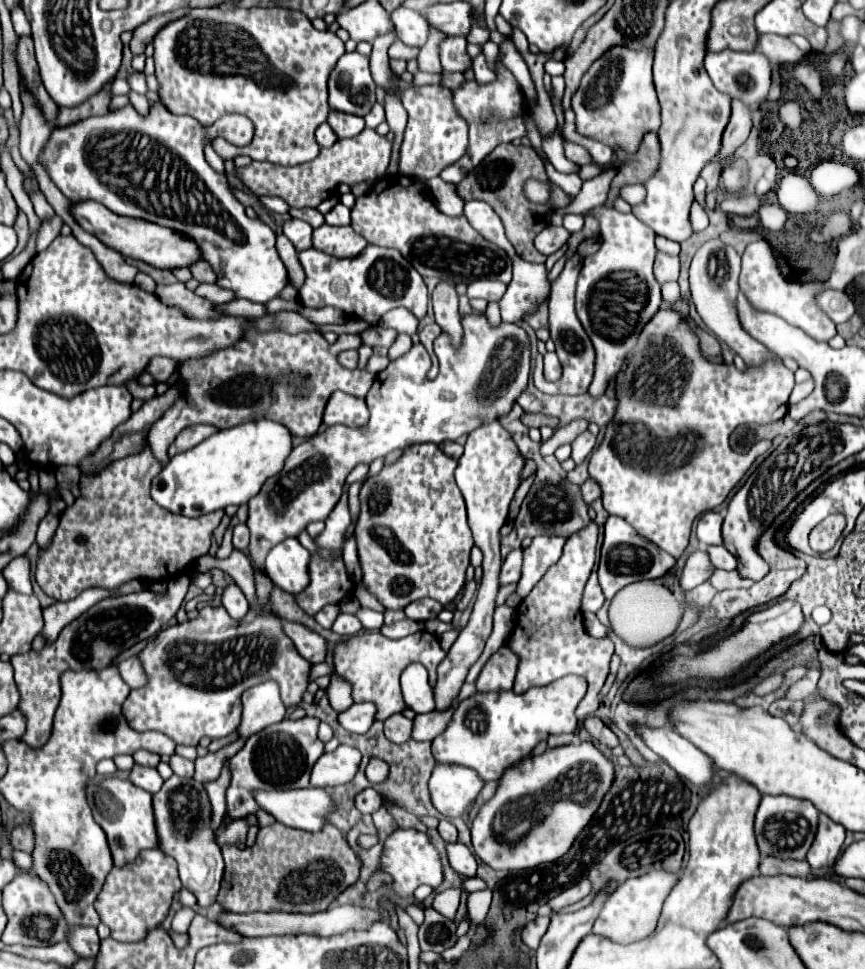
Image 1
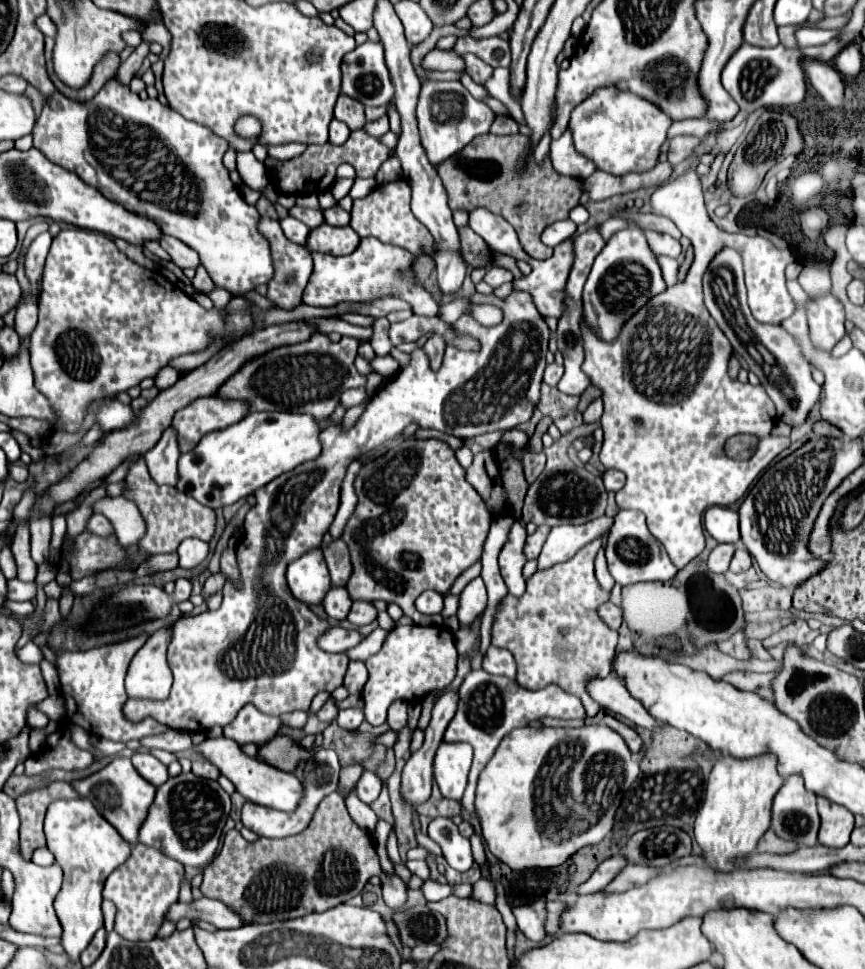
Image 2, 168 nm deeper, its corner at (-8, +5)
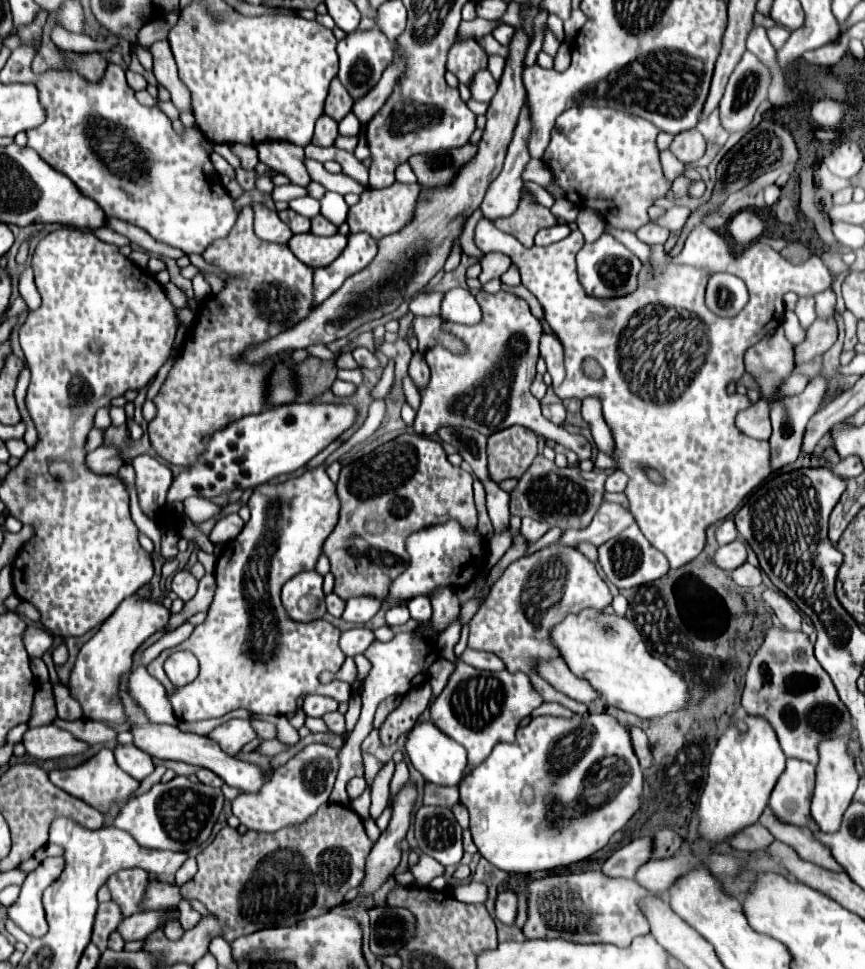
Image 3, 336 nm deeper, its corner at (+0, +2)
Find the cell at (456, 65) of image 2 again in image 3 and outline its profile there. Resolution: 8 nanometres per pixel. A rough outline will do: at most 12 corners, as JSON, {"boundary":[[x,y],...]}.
{"boundary":[[474,38],[456,40],[448,72],[470,86],[488,68],[488,54]]}

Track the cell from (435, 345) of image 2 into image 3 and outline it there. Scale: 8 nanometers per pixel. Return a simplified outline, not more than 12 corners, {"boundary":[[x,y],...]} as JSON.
{"boundary":[[416,352],[410,362],[410,378],[418,392],[430,380],[424,354]]}

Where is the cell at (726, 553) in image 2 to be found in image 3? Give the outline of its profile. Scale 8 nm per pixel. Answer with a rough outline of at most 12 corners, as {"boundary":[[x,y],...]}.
{"boundary":[[740,540],[718,548],[714,562],[722,570],[734,570],[748,558]]}

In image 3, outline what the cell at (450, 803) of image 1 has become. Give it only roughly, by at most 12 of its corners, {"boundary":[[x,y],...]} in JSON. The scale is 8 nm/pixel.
{"boundary":[[434,722],[406,734],[412,766],[430,782],[458,786],[466,750]]}

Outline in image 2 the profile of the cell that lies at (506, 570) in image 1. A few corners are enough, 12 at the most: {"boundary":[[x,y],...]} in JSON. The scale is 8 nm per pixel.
{"boundary":[[538,527],[528,535],[524,555],[528,561],[538,559],[548,527]]}

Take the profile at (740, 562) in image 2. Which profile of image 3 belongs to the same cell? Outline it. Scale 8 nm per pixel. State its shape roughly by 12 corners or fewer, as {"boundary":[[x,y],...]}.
{"boundary":[[746,562],[732,570],[732,580],[742,588],[762,584],[762,570]]}

